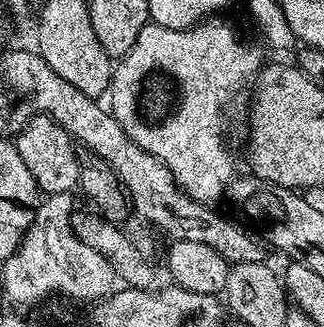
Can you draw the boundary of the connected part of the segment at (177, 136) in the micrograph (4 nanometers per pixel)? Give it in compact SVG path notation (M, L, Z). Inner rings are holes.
M208 18L191 28L185 30L169 30L160 24L148 22L141 32L137 35L133 48L129 50L122 59L114 65L111 73L111 86L109 89L109 97L111 96L111 104L109 103L109 111L115 116L117 122L120 123L121 129L133 140L137 146L141 146L141 150L145 150L149 154L153 154L163 165L173 174L179 187L184 192L188 192L195 200L199 200L202 204L212 206L218 205L218 200L224 198L225 193L230 189L231 183L237 176L235 171L235 160L231 157L231 152L227 149L227 136L223 133L223 127L227 124L227 115L242 102L248 99L249 89L254 85L255 77L259 75L259 71L264 67L263 52L255 44L246 44L241 37L235 33L235 28L229 21L223 20L227 18Z

